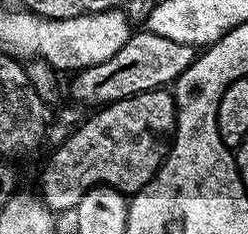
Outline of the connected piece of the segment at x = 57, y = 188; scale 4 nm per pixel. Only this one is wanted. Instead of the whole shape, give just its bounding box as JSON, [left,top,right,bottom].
[41,89,175,211]

